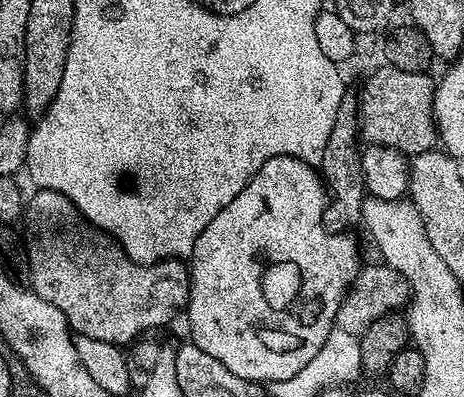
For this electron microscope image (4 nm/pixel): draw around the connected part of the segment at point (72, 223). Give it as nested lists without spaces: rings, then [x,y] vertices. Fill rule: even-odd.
[[[37,188],[35,192],[26,205],[26,248],[34,266],[34,281],[37,286],[48,285],[48,300],[63,309],[79,336],[128,347],[143,338],[147,329],[168,325],[185,312],[192,278],[183,260],[132,261],[117,246],[116,238],[89,225],[66,195],[53,189]]]

